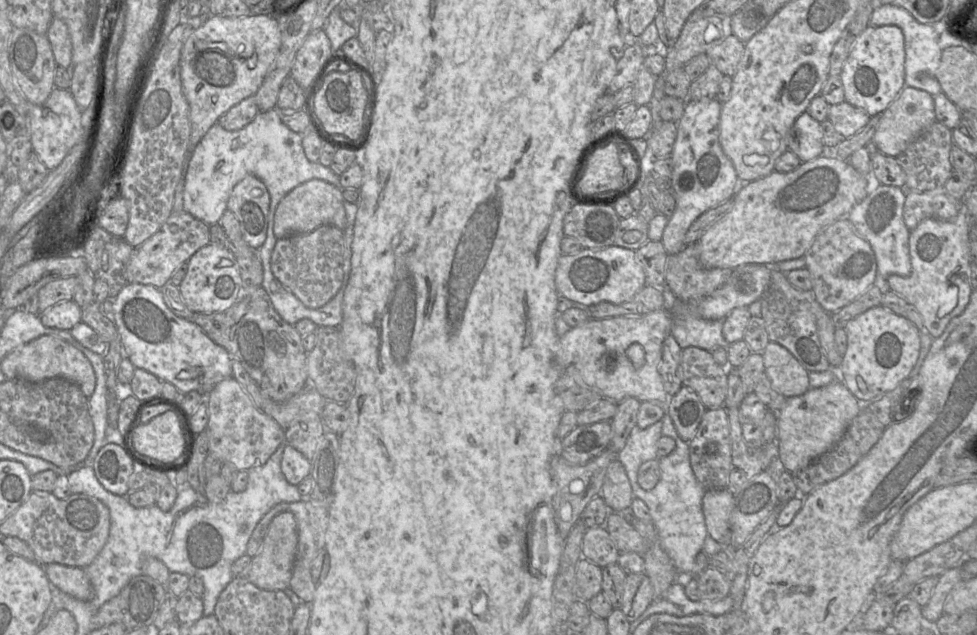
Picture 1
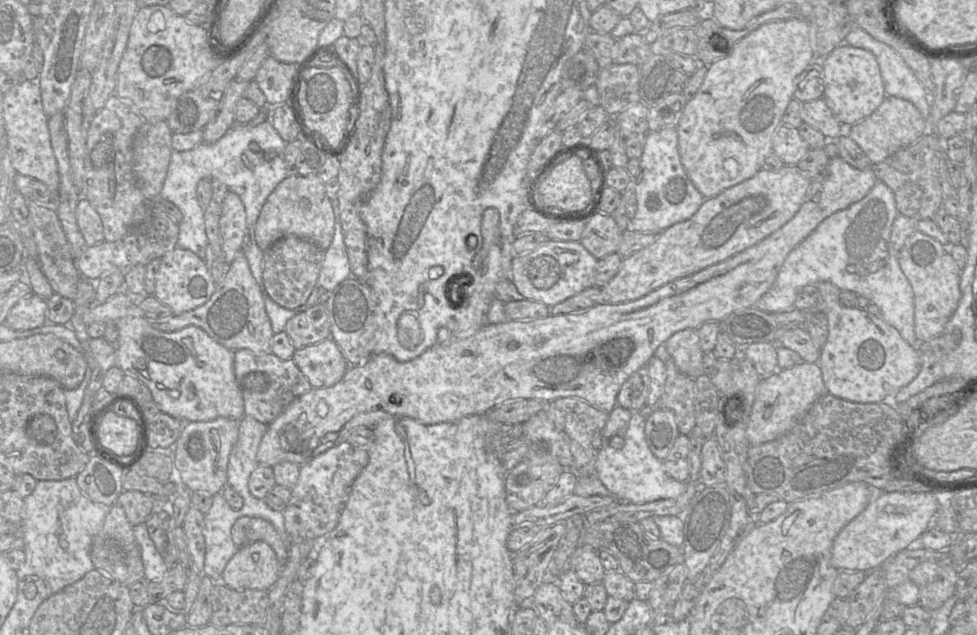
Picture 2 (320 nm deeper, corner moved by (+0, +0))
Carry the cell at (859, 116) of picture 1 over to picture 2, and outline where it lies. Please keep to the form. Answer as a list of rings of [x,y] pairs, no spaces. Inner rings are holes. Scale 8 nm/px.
[[[823,98],[802,103],[800,115],[804,123],[820,131],[828,140],[835,140],[841,136],[841,122]]]

